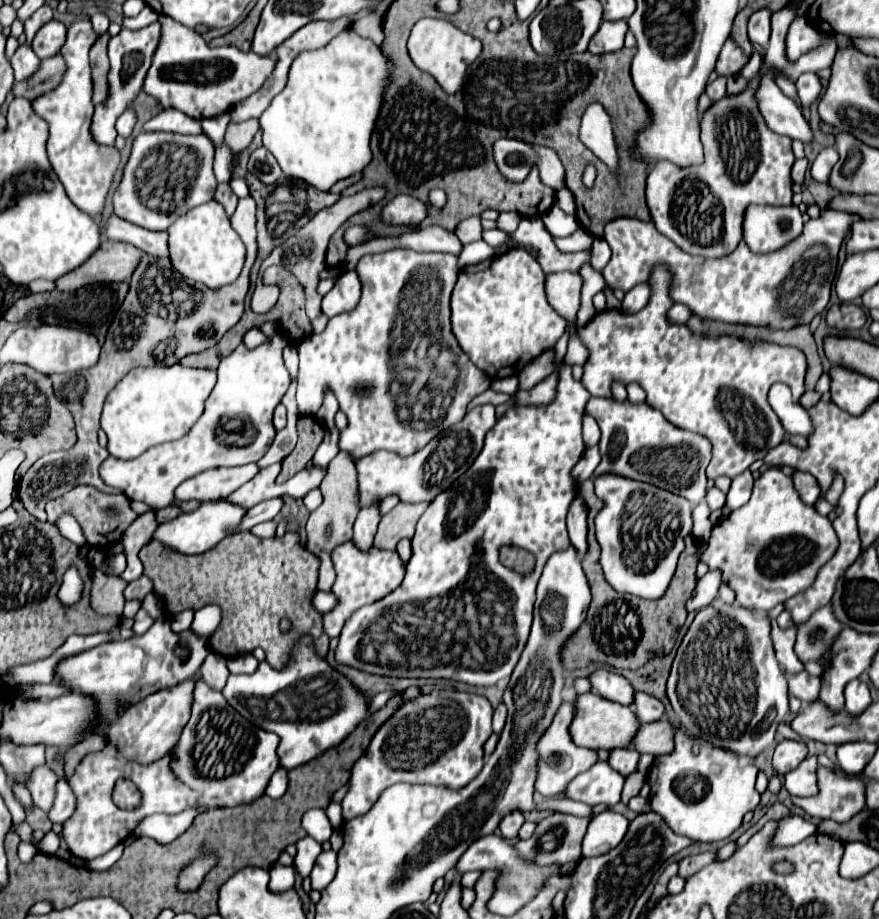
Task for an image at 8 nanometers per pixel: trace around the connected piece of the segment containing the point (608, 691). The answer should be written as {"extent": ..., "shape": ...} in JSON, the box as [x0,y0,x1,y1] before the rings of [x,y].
{"extent":[591,669,635,707],"shape":[[[601,669],[591,675],[591,685],[593,685],[595,693],[599,693],[601,697],[605,697],[609,701],[615,701],[615,703],[627,705],[627,707],[633,705],[635,689],[623,675],[609,673],[609,669]]]}

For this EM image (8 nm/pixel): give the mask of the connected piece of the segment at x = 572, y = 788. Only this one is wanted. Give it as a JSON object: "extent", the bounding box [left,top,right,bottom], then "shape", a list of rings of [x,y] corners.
{"extent":[565,763,625,807],"shape":[[[595,763],[589,771],[575,777],[565,791],[565,797],[587,805],[615,807],[621,801],[625,779],[609,767],[609,763]]]}

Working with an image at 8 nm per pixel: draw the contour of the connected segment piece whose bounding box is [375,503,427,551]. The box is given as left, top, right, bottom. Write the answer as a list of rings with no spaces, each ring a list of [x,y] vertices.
[[[399,503],[397,507],[393,507],[387,515],[383,515],[379,523],[375,545],[379,549],[395,551],[397,543],[403,537],[411,539],[415,535],[415,525],[419,517],[425,513],[425,509],[427,509],[427,503],[415,503],[415,505]]]

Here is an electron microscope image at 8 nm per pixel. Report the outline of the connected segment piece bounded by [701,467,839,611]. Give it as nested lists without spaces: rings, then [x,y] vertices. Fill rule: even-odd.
[[[771,467],[755,481],[751,499],[743,507],[735,509],[725,521],[713,527],[701,561],[707,563],[709,569],[719,567],[723,571],[723,581],[735,589],[735,601],[741,607],[747,607],[751,611],[769,611],[775,605],[795,597],[797,593],[803,593],[803,589],[809,589],[815,583],[819,569],[835,555],[837,547],[839,537],[831,521],[819,515],[815,507],[801,503],[793,487],[793,479],[787,477],[779,467]]]

